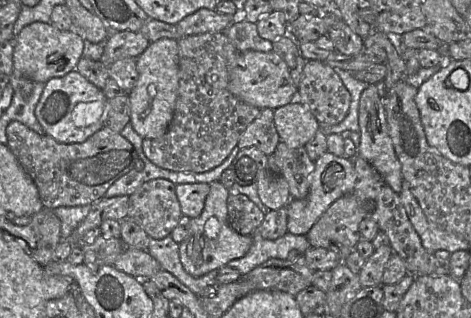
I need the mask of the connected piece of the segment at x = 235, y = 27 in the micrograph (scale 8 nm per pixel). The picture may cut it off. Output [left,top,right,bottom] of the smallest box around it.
[223,18,272,52]

